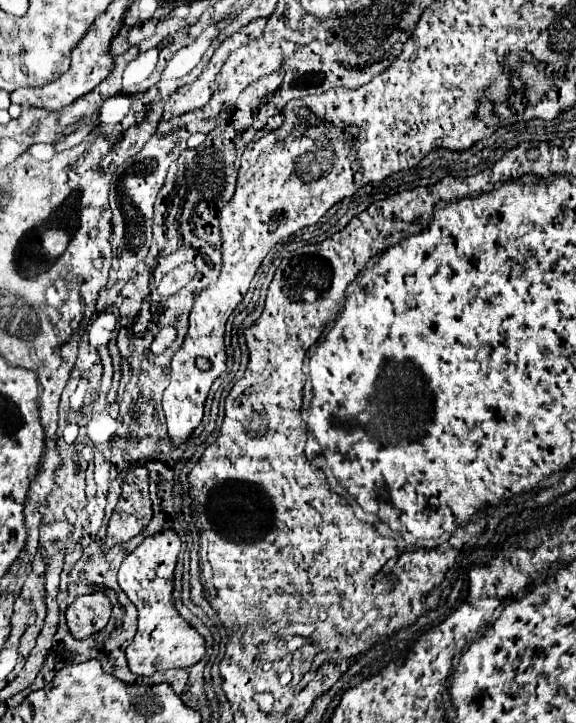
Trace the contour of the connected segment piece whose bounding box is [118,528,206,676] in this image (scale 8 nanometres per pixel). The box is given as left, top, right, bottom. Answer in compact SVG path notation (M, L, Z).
M162 530L148 536L132 554L122 560L118 584L138 608L138 630L126 648L128 668L136 676L152 676L160 670L188 668L200 662L206 654L204 638L184 620L172 600L174 568L180 554L180 536L176 530Z

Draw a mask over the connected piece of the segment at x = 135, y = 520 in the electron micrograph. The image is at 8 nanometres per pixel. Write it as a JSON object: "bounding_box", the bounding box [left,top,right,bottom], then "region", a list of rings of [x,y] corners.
{"bounding_box":[104,466,152,552],"region":[[[144,466],[132,470],[122,486],[120,502],[110,518],[104,552],[114,544],[128,542],[140,534],[152,518],[152,502],[148,498],[148,470]]]}

